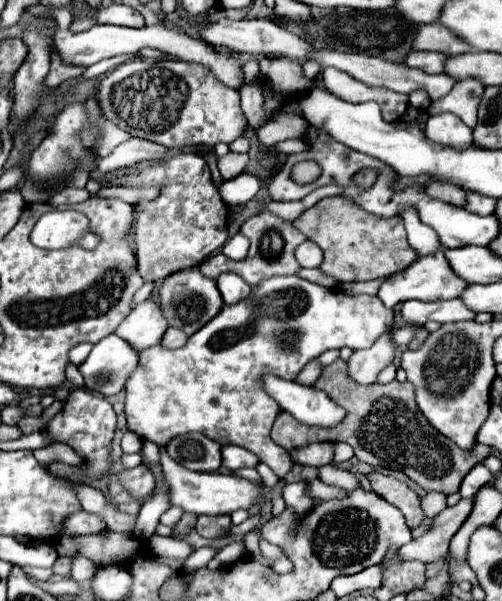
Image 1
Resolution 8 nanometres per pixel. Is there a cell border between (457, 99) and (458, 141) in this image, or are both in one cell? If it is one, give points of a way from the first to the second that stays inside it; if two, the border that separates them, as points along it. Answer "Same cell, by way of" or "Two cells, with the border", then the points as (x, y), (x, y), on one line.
Two cells, with the border (425, 115), (431, 116), (437, 113), (449, 112), (457, 115), (467, 127), (473, 130)

